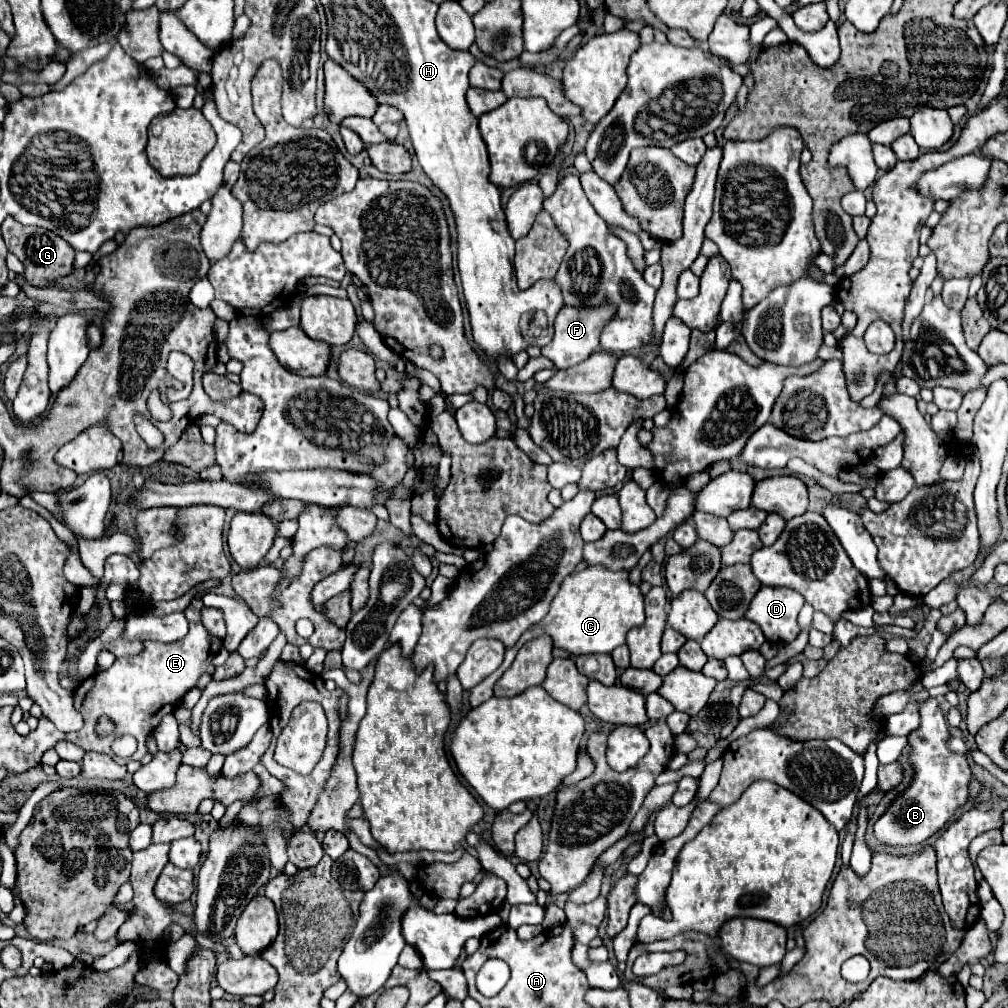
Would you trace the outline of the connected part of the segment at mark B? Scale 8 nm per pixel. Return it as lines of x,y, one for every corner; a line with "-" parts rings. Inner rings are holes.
929,699
919,709
919,713
921,723
909,733
909,763
913,767
913,779
909,787
889,803
887,811
875,821
873,827
875,839
889,847
919,847
937,831
941,831
967,803
967,783
971,779
967,755
955,753
947,747
951,733
935,699

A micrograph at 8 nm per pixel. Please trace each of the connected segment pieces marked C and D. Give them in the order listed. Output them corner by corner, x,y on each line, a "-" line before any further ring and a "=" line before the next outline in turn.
587,567
585,571
571,573
563,579
561,589
551,601
549,613
541,623
525,631
519,645
535,637
549,635
555,647
561,647
577,657
589,653
611,653
615,647
625,643
627,631
639,627
643,621
643,595
637,585
629,583
629,575
625,571
613,573
603,567
=
763,585
753,597
745,617
757,623
771,643
791,643
799,635
797,615
805,599
801,593
789,587
767,587

